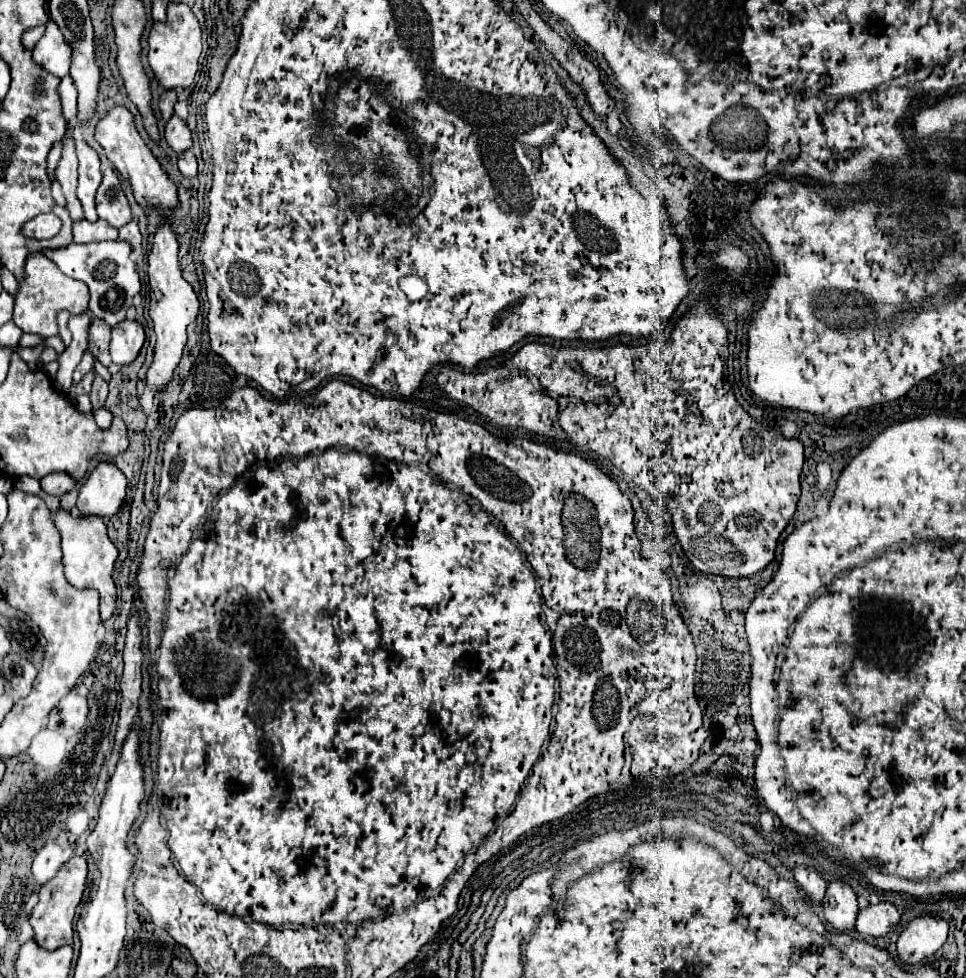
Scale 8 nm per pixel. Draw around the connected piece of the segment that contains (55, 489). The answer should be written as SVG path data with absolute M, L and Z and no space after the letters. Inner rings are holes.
M55 472L55 474L49 474L49 476L45 476L41 480L41 488L43 488L43 492L47 492L51 496L61 498L63 494L67 494L67 492L71 492L75 488L75 480L69 474Z

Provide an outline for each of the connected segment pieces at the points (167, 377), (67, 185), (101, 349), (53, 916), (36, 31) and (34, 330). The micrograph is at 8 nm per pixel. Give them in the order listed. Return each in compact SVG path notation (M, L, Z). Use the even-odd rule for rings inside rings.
M167 224L161 226L153 238L153 246L151 246L149 258L147 258L147 264L149 264L147 274L149 274L149 286L151 286L149 316L153 320L153 330L157 334L153 364L147 370L147 386L151 386L155 394L163 392L165 386L171 382L173 372L181 360L181 352L187 344L187 328L189 328L189 324L195 322L197 312L199 312L197 294L181 276L177 252L179 252L179 244L177 244L175 234L171 232L171 228Z
M71 138L63 140L63 156L59 160L59 166L55 170L55 178L59 180L63 194L67 198L67 210L71 214L71 220L77 222L83 218L81 202L77 202L77 156L75 156L75 144Z
M93 318L89 328L89 352L103 364L109 366L109 342L111 342L111 326L107 322L101 322Z
M73 856L65 866L39 890L39 902L31 912L31 924L35 930L35 940L45 950L55 950L57 946L73 944L73 916L81 902L87 884L87 860L85 856Z
M35 26L35 28L25 30L25 34L23 34L23 38L21 38L23 46L25 46L27 50L33 50L33 46L35 46L35 42L41 38L41 34L43 34L43 26Z
M41 252L29 254L25 262L25 280L19 284L19 294L15 296L15 312L13 322L23 330L31 334L41 336L55 336L57 322L55 316L59 310L69 310L71 314L79 314L87 310L89 302L89 288L83 282L77 282L75 278L69 278L49 262L49 258L41 258Z

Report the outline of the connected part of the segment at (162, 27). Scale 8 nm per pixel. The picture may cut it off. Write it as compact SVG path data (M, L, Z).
M171 2L167 6L167 20L165 22L155 22L149 34L149 66L159 80L161 86L165 88L187 88L191 86L197 64L199 64L199 54L201 54L201 26L195 14L187 4L181 2Z

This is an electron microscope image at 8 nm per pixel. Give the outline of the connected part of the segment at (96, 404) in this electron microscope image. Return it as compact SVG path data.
M95 374L95 380L93 380L93 390L91 390L89 398L91 398L93 410L103 408L105 398L107 398L107 382L105 382L105 380L103 380L99 374Z

